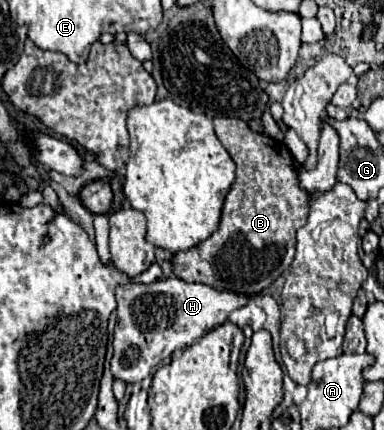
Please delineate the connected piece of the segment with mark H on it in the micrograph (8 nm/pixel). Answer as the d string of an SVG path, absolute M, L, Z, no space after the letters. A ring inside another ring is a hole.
M163 279L159 283L125 283L117 285L117 325L113 331L113 359L111 373L125 385L143 381L149 371L167 359L173 351L189 347L207 329L225 323L229 313L247 305L249 295L229 289L215 289L205 283L187 283L183 279Z

